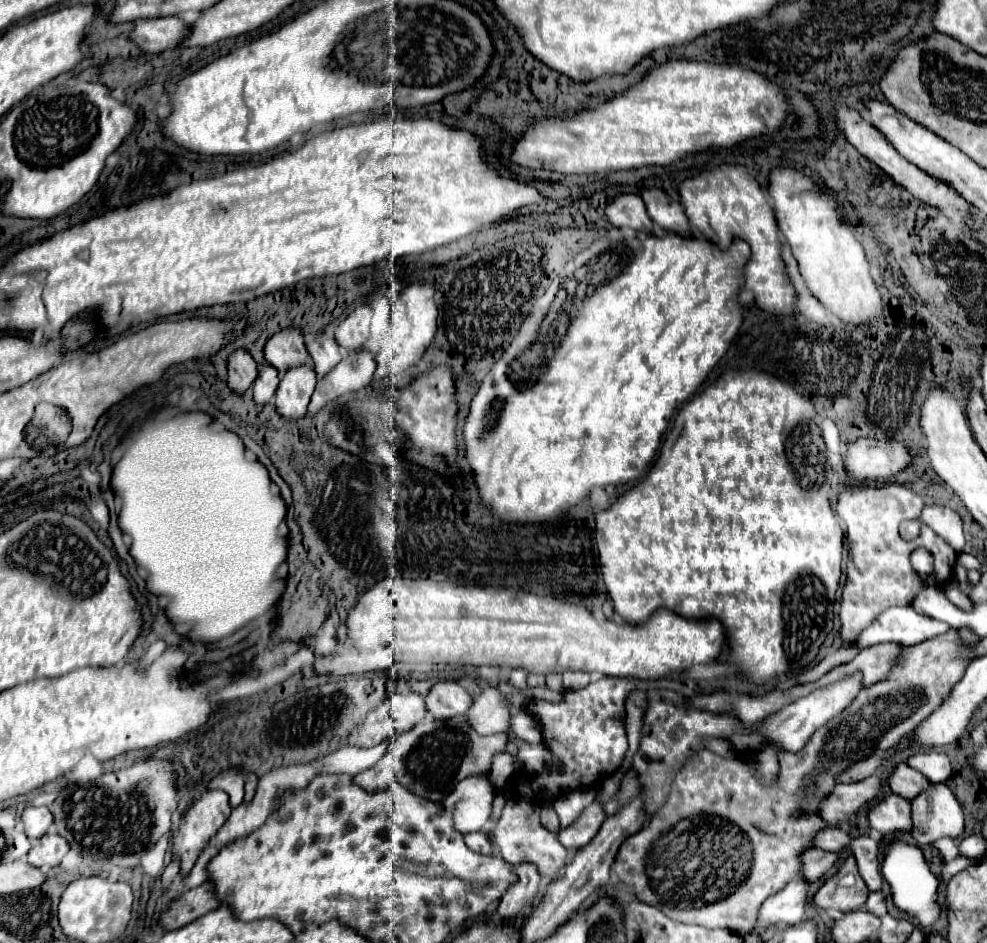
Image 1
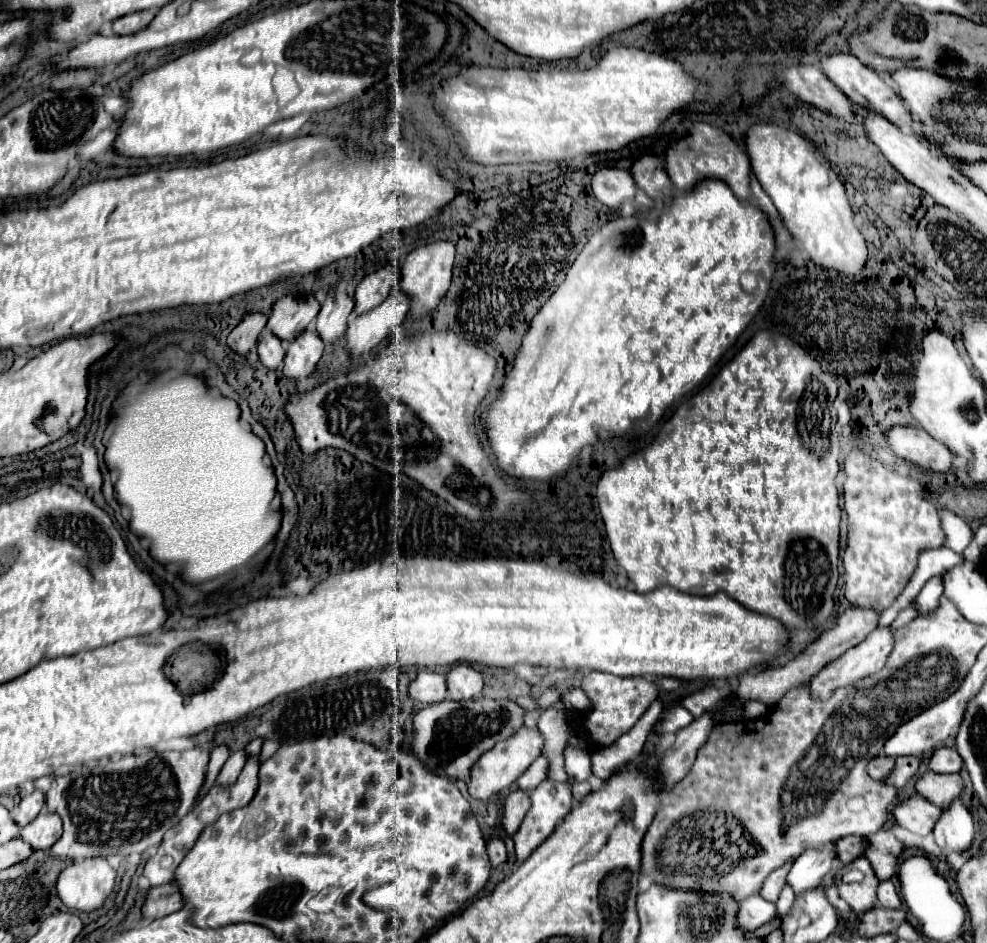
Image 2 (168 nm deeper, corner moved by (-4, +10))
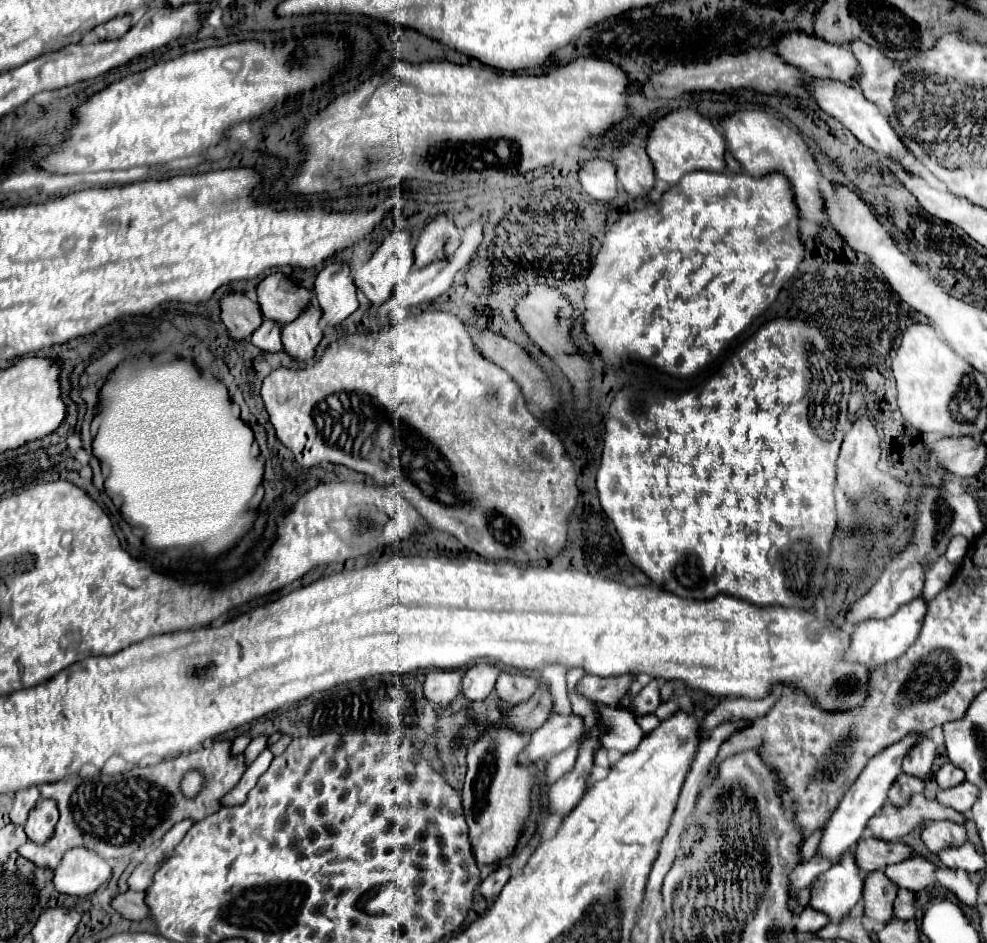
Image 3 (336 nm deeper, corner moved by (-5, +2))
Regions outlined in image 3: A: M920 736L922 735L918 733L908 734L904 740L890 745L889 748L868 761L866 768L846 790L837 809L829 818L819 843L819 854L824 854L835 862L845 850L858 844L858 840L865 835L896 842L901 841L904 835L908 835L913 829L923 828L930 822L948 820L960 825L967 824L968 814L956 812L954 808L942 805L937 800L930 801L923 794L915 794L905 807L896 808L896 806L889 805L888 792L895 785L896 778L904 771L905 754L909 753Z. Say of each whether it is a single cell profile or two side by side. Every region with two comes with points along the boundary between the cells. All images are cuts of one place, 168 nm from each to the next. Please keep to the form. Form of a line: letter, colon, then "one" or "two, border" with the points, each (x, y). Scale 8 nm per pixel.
A: two, border (888, 805), (885, 805), (866, 823), (868, 834)

